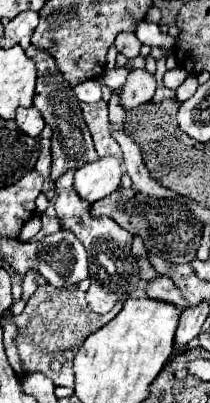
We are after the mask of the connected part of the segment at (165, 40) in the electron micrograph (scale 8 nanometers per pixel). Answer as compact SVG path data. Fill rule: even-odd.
M142 20L138 24L136 34L138 34L138 40L148 46L156 46L156 48L164 48L164 50L174 50L174 46L176 46L176 36L162 34L158 24L152 24L146 20Z

